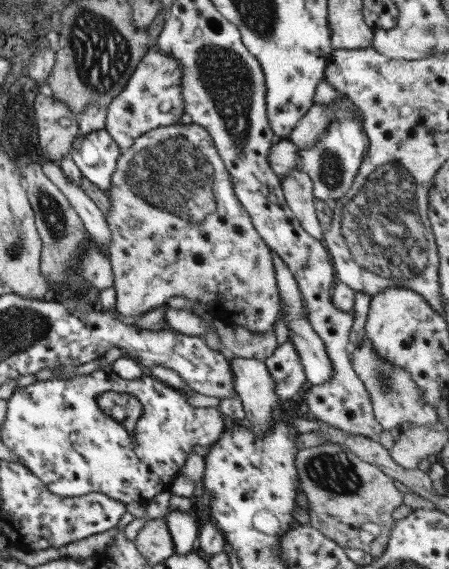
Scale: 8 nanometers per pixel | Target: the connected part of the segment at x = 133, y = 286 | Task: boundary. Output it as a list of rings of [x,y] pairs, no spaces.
[[[173,124],[152,129],[147,133],[137,137],[134,145],[129,148],[121,148],[121,155],[117,159],[117,169],[111,175],[111,187],[109,187],[109,200],[111,200],[111,209],[105,215],[105,220],[111,228],[111,243],[107,245],[107,255],[112,265],[114,273],[113,288],[116,291],[116,309],[123,315],[139,316],[151,309],[157,309],[161,305],[167,305],[171,297],[183,296],[192,302],[201,303],[208,309],[215,319],[220,319],[235,326],[245,327],[253,333],[267,333],[275,327],[279,311],[281,310],[279,287],[275,277],[275,265],[271,257],[270,247],[262,240],[257,230],[252,224],[252,219],[248,211],[241,205],[234,192],[233,183],[228,169],[223,160],[219,157],[217,149],[213,143],[213,138],[205,127],[191,124]]]

